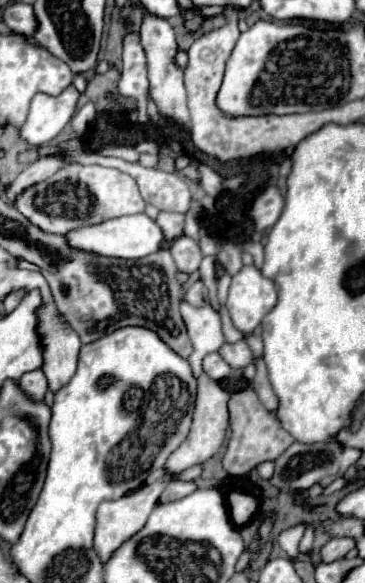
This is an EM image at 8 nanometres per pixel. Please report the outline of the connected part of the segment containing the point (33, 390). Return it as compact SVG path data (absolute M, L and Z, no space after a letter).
M34 369L34 371L28 371L26 375L22 375L20 379L20 387L24 393L28 393L32 399L40 401L44 399L44 393L48 389L48 381L46 381L46 375L42 369Z

